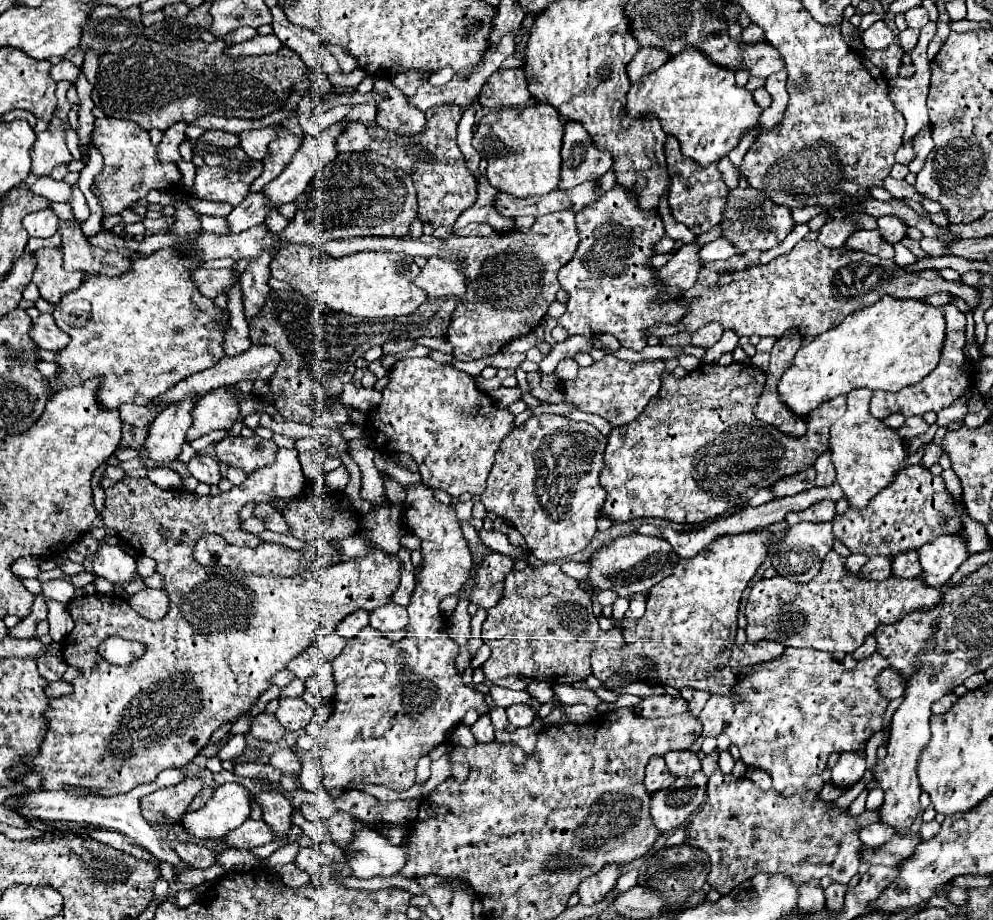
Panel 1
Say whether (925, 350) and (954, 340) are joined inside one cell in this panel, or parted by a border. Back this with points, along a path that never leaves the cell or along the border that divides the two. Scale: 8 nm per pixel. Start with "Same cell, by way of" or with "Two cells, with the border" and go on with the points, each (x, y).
Two cells, with the border (890, 392), (896, 394), (896, 392), (902, 391), (905, 387), (920, 383), (939, 364), (945, 342), (946, 325), (942, 307)

